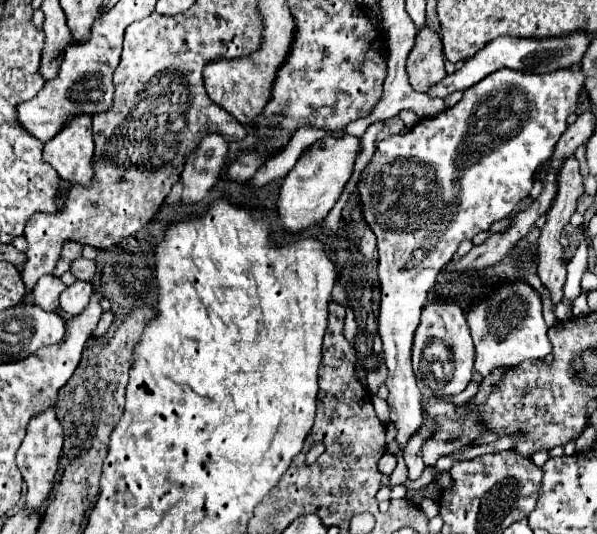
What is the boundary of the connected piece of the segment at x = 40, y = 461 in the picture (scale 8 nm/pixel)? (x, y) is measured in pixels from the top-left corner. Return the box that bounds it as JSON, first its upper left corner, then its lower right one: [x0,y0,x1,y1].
[17,407,63,511]

